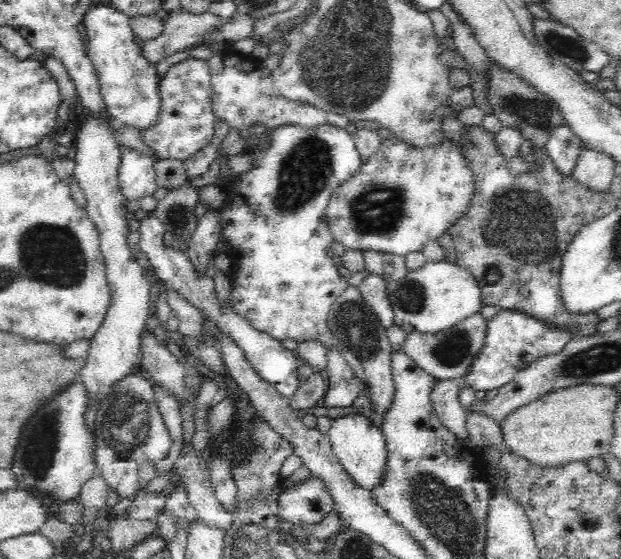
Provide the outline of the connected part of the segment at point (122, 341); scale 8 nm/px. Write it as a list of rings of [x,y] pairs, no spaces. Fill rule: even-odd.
[[[82,117],[77,129],[77,136],[74,140],[72,157],[75,161],[72,174],[79,182],[79,186],[84,192],[84,210],[88,218],[96,225],[100,238],[100,249],[105,261],[105,274],[111,292],[110,307],[100,330],[94,334],[90,341],[87,356],[85,357],[84,368],[82,368],[82,378],[88,386],[88,395],[94,400],[104,397],[108,392],[107,388],[118,378],[124,378],[124,374],[132,372],[138,365],[141,356],[141,345],[143,336],[146,334],[144,326],[150,318],[150,298],[149,288],[151,284],[143,275],[143,268],[137,262],[134,250],[128,245],[128,234],[130,225],[128,220],[128,197],[124,195],[122,185],[120,185],[120,164],[122,164],[121,150],[117,147],[115,140],[105,126],[100,126],[91,118]]]

